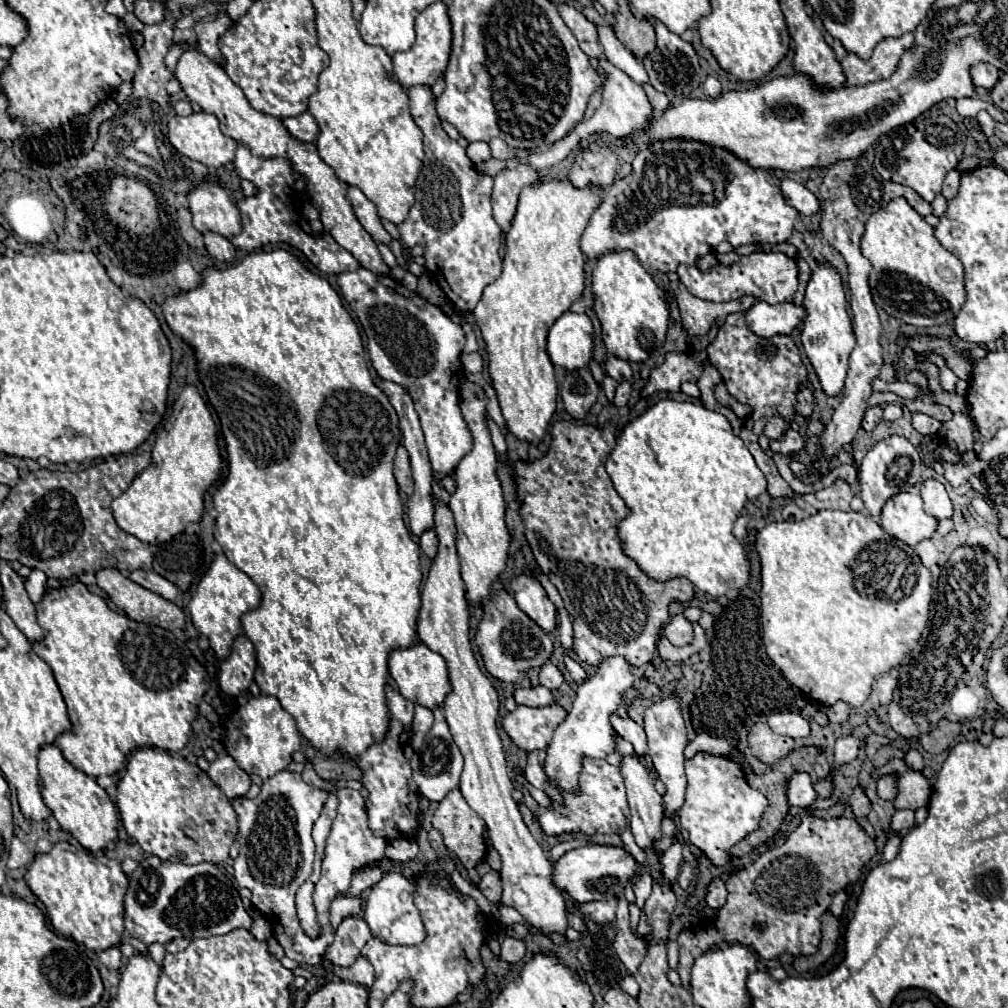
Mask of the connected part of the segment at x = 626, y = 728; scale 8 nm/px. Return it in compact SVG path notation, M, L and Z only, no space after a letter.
M611 715L611 725L615 727L615 731L623 737L623 739L627 739L631 745L633 745L633 749L635 749L635 753L643 759L645 757L645 753L647 753L647 737L645 737L645 733L643 733L643 727L641 725L637 725L633 719L623 719L623 717L619 717L619 715Z

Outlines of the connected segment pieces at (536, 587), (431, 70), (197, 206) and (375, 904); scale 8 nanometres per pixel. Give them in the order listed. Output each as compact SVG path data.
M527 573L513 577L509 593L515 597L517 607L523 613L527 613L543 631L547 631L547 633L555 631L557 611L537 577L527 575Z
M437 1L437 3L431 3L427 9L423 9L423 13L419 13L415 21L415 31L417 31L415 45L405 53L393 55L395 67L391 77L399 81L403 87L433 85L439 77L443 77L449 63L449 53L451 53L451 21L447 13L447 5L443 1Z
M203 183L189 193L189 209L197 231L219 233L227 239L241 233L241 215L229 193L213 183Z
M387 873L377 885L371 887L371 893L365 903L363 919L367 921L375 937L379 937L389 945L417 945L427 937L413 895L415 895L415 881L399 873Z

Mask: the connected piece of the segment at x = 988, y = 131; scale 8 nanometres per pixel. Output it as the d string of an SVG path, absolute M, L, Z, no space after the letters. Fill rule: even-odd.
M979 111L977 119L979 119L979 123L981 123L981 129L983 129L983 133L985 133L987 137L993 137L993 125L995 125L993 117L991 117L987 111Z

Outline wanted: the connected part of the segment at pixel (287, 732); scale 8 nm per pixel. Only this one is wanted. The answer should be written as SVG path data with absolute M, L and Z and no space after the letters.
M269 695L251 697L247 705L239 707L227 723L227 737L225 737L227 753L247 773L255 773L263 779L275 775L281 769L287 769L293 753L299 751L299 745L301 745L301 735L297 731L295 719L279 705L275 697Z

